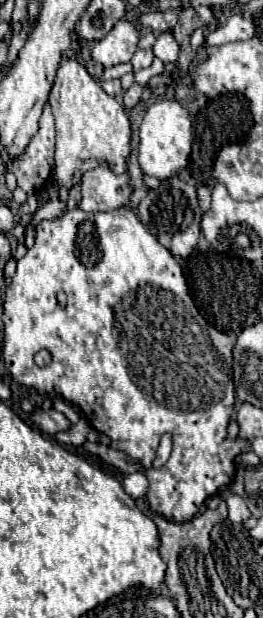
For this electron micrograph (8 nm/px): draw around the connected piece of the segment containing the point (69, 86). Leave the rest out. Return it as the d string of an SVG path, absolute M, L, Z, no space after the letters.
M66 59L56 73L52 91L50 91L50 99L48 99L52 111L54 111L56 144L54 155L53 176L56 177L58 185L70 189L72 185L80 185L80 179L86 171L100 167L100 165L108 165L116 175L126 171L126 161L130 157L132 151L132 127L130 127L130 119L126 115L126 109L122 103L118 103L114 97L106 95L100 87L100 83L96 79L92 79L88 75L88 71L84 69L84 65L80 65L74 59Z

